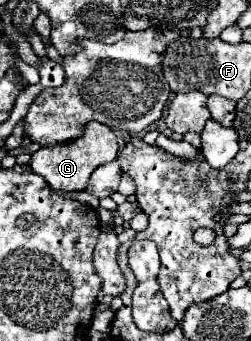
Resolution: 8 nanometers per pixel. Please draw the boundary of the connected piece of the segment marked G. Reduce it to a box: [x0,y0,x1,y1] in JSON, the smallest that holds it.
[29,120,119,192]

